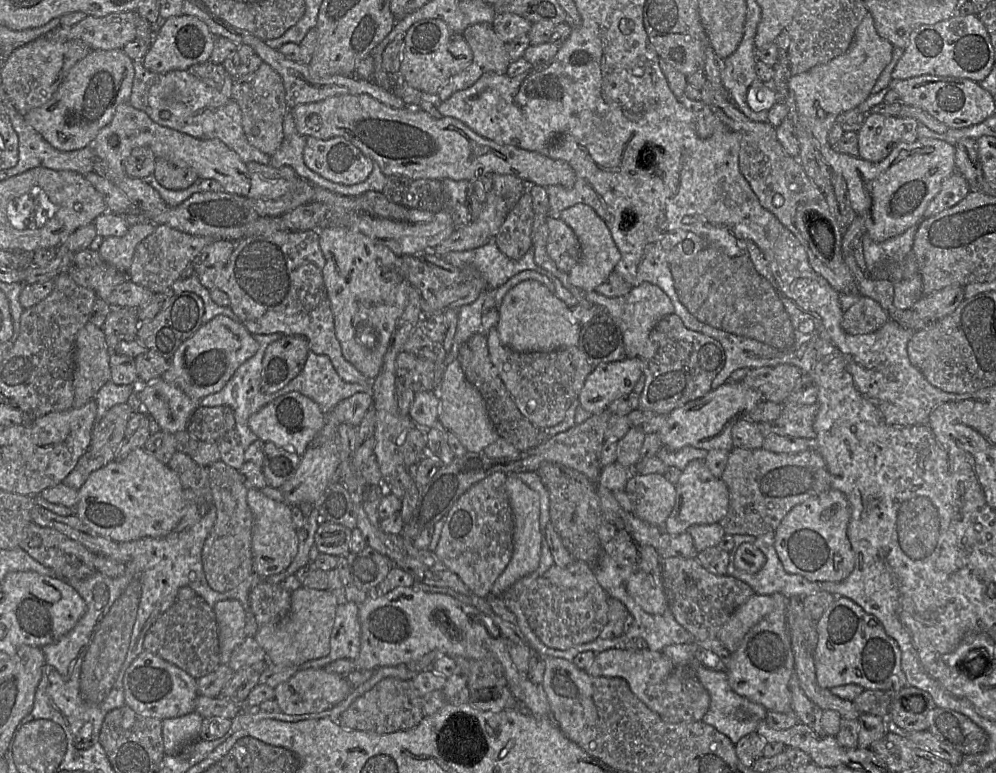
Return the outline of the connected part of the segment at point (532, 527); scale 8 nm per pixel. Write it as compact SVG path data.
M507 476L506 490L514 519L514 547L509 564L491 589L491 595L496 597L501 597L501 595L518 580L534 572L538 568L541 556L541 543L543 540L543 532L540 523L539 494L515 476Z

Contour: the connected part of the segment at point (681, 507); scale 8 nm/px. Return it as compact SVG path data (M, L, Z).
M693 460L681 472L676 487L674 508L663 525L663 532L681 535L694 525L711 525L721 521L728 513L729 490L725 482L715 477L704 460Z

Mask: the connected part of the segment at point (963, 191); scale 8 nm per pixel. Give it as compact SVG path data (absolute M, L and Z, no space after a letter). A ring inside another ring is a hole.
M954 171L941 185L940 191L927 205L924 218L938 214L960 202L970 192L969 185L959 171Z

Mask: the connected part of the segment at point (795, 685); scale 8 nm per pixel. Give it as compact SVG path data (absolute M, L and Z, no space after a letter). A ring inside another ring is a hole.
M795 672L789 681L789 689L791 692L792 710L796 714L799 723L808 726L819 736L826 736L821 722L823 710L803 692Z

